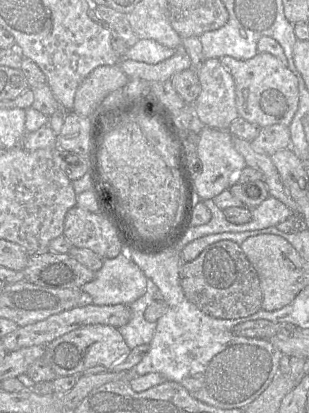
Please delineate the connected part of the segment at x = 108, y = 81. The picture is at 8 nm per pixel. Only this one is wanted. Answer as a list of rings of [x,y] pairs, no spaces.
[[[119,65],[95,68],[78,86],[73,112],[82,117],[92,117],[102,101],[112,92],[125,87],[128,80]]]

